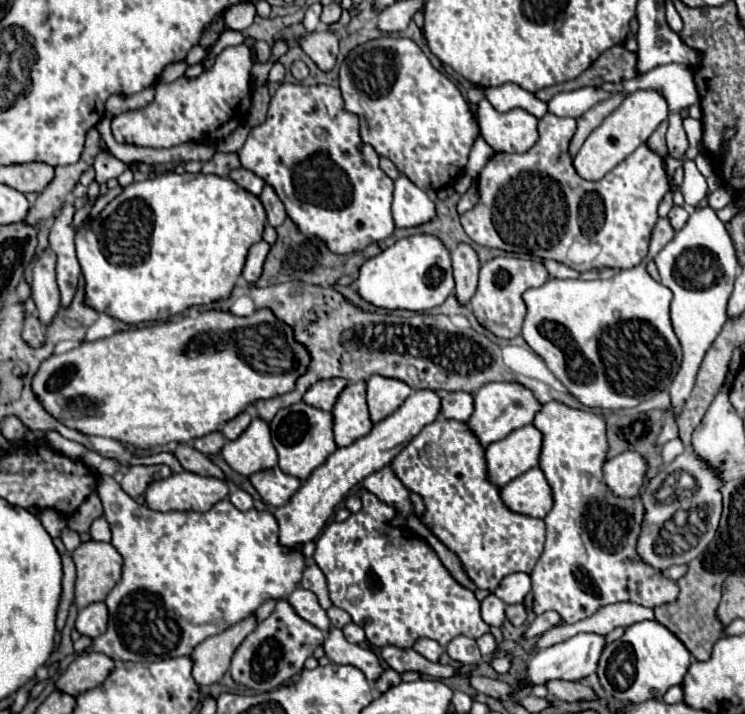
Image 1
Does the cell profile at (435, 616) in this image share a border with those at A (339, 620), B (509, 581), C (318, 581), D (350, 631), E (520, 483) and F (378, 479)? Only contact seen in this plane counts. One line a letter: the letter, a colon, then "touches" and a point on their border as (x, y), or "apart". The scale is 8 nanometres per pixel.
A: touches (343, 610)
B: apart
C: touches (326, 582)
D: touches (361, 628)
E: apart
F: touches (384, 501)

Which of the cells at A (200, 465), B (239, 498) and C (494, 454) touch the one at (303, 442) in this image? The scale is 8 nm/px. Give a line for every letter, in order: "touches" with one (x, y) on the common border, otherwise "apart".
A: apart
B: apart
C: apart

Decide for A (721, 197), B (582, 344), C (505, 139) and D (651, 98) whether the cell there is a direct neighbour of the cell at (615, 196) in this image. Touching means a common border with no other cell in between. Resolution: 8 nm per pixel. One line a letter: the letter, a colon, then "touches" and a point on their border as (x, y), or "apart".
A: apart
B: touches (635, 266)
C: touches (526, 150)
D: touches (607, 173)

